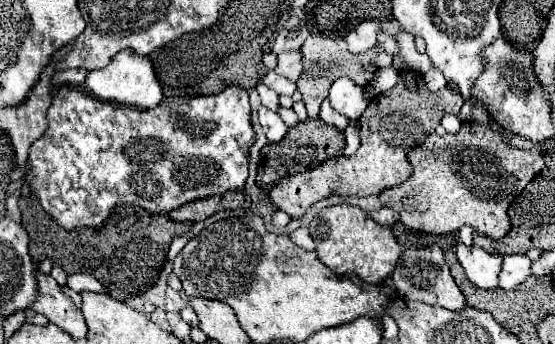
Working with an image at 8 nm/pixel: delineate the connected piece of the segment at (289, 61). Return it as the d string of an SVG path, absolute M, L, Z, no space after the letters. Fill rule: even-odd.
M290 50L290 52L280 52L278 54L278 66L276 72L282 76L288 76L292 82L296 82L302 74L302 52L300 50Z

